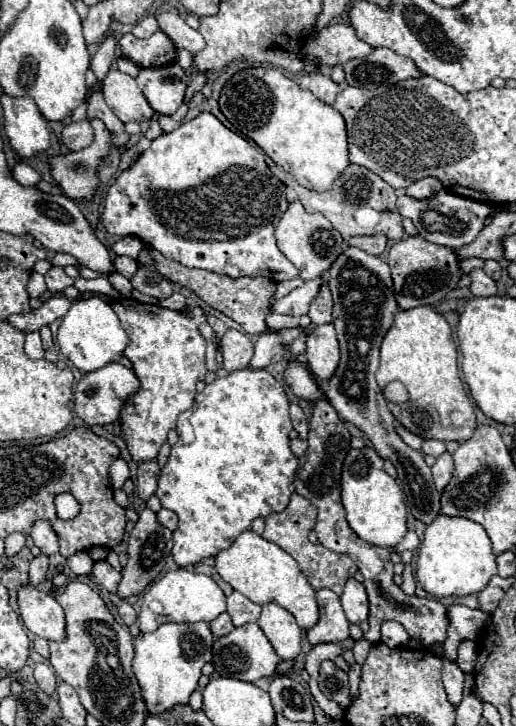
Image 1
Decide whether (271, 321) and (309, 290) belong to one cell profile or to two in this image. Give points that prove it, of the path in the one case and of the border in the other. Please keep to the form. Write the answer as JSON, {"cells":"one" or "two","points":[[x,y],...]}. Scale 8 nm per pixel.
{"cells":"two","points":[[271,312],[291,316],[307,315]]}

